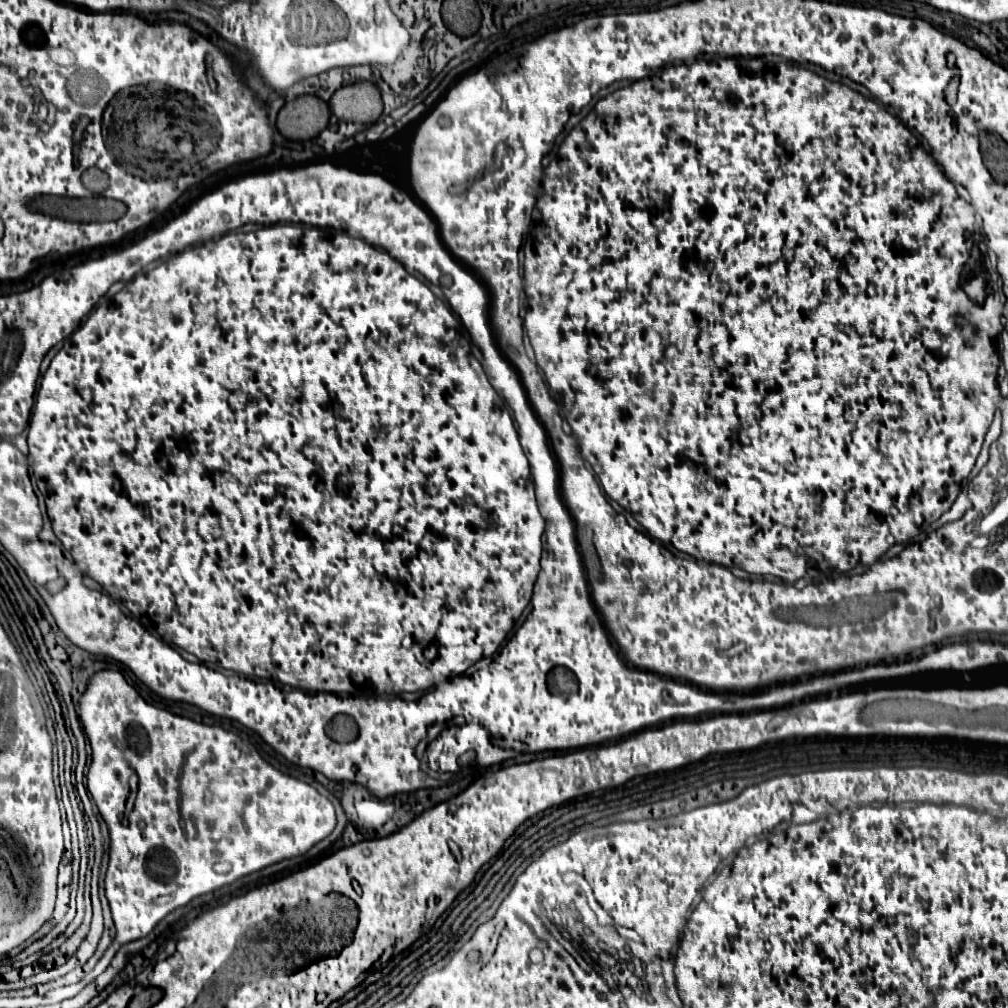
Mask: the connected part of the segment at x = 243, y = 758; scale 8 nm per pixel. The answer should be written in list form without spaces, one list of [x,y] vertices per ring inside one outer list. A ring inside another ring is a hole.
[[[99,670],[99,672],[95,672],[95,674],[93,674],[93,676],[91,676],[91,678],[89,678],[89,682],[87,682],[87,686],[85,686],[85,690],[83,690],[83,694],[81,694],[81,698],[79,698],[79,718],[81,718],[81,724],[83,724],[83,730],[85,730],[85,734],[87,734],[87,738],[89,738],[89,744],[91,744],[91,750],[93,750],[93,752],[91,752],[91,766],[89,766],[89,774],[87,774],[87,788],[89,788],[89,792],[91,792],[91,796],[93,796],[93,800],[95,800],[95,804],[97,804],[97,808],[99,808],[99,812],[101,812],[101,816],[103,816],[103,820],[105,820],[105,822],[107,822],[107,828],[109,828],[109,844],[111,844],[111,850],[109,850],[109,866],[107,866],[107,874],[105,874],[105,896],[107,896],[107,900],[109,900],[109,906],[111,906],[111,912],[113,912],[113,922],[115,922],[115,928],[117,928],[117,934],[115,934],[115,940],[113,940],[113,942],[111,942],[111,946],[109,946],[109,948],[107,948],[107,950],[105,950],[105,954],[103,954],[103,958],[101,958],[101,960],[99,960],[99,962],[97,962],[97,966],[95,966],[95,968],[93,968],[93,970],[91,970],[91,972],[89,972],[89,974],[87,974],[87,976],[85,976],[85,978],[83,978],[83,980],[79,980],[79,982],[75,982],[75,984],[69,984],[69,986],[61,986],[61,988],[55,988],[55,990],[53,990],[53,992],[51,992],[51,994],[45,994],[45,996],[43,996],[43,998],[39,998],[39,1000],[37,1000],[37,1002],[35,1002],[35,1004],[53,1004],[53,1002],[61,1002],[61,1000],[65,1000],[65,998],[73,998],[73,996],[77,996],[77,994],[79,994],[79,992],[81,992],[81,990],[83,990],[83,988],[85,988],[85,986],[87,986],[87,984],[89,984],[89,982],[91,982],[91,980],[95,980],[95,978],[97,978],[97,976],[99,976],[99,974],[101,974],[101,972],[103,972],[103,970],[105,970],[105,968],[107,968],[107,966],[109,966],[109,964],[111,964],[111,960],[113,960],[113,956],[115,956],[115,954],[117,954],[117,950],[119,950],[119,948],[121,948],[121,946],[123,946],[123,944],[127,944],[127,942],[133,942],[133,940],[137,940],[137,938],[145,938],[145,936],[147,936],[147,934],[149,934],[149,932],[153,932],[153,928],[155,928],[155,926],[157,926],[157,924],[159,924],[159,922],[161,922],[161,920],[163,920],[163,918],[165,918],[165,916],[167,916],[167,914],[171,914],[171,912],[173,912],[173,910],[177,910],[177,908],[181,908],[181,906],[185,906],[185,904],[189,904],[189,902],[191,902],[191,900],[193,900],[193,898],[197,898],[197,896],[203,896],[203,894],[209,894],[209,892],[215,892],[215,890],[219,890],[219,888],[221,888],[221,886],[225,886],[225,884],[231,884],[231,882],[235,882],[235,880],[239,880],[239,878],[243,878],[243,876],[247,876],[247,874],[251,874],[251,872],[257,872],[257,870],[263,870],[263,868],[267,868],[267,866],[271,866],[271,864],[275,864],[275,862],[281,862],[281,860],[287,860],[287,858],[295,858],[295,856],[299,856],[299,854],[305,854],[305,852],[307,852],[307,850],[309,850],[309,848],[311,848],[311,846],[315,846],[315,844],[317,844],[317,842],[321,842],[321,840],[325,840],[325,838],[327,838],[327,836],[329,836],[329,834],[331,834],[331,832],[333,832],[333,830],[335,830],[335,826],[337,826],[337,816],[335,816],[335,806],[333,806],[333,804],[331,804],[331,800],[329,800],[329,798],[325,798],[325,796],[321,796],[321,794],[319,794],[319,792],[317,792],[317,790],[315,790],[315,788],[313,788],[313,786],[309,786],[309,784],[308,784],[308,783],[306,783],[306,782],[303,782],[303,780],[297,780],[297,778],[295,778],[295,777],[291,777],[291,776],[289,776],[289,775],[287,775],[287,774],[283,774],[283,772],[279,772],[279,770],[277,770],[277,768],[273,768],[273,766],[271,766],[271,764],[267,764],[267,762],[265,762],[265,760],[263,760],[263,758],[261,758],[261,756],[259,756],[259,752],[257,752],[257,750],[255,750],[255,746],[253,746],[253,744],[251,744],[251,742],[245,742],[245,741],[243,741],[243,740],[241,740],[241,738],[240,738],[240,737],[239,737],[239,736],[237,736],[237,734],[235,734],[235,733],[233,733],[233,732],[231,732],[231,731],[228,731],[228,730],[225,730],[225,729],[224,729],[224,728],[223,728],[223,727],[221,727],[221,726],[216,726],[216,725],[206,725],[206,724],[203,724],[203,723],[201,723],[201,722],[196,722],[196,721],[194,721],[194,720],[191,720],[191,719],[189,719],[189,718],[181,718],[181,716],[173,716],[173,714],[169,714],[169,712],[165,712],[165,710],[161,710],[161,708],[155,708],[155,706],[151,706],[151,704],[147,704],[147,702],[145,702],[145,700],[143,700],[143,698],[141,698],[141,696],[139,696],[139,694],[137,694],[137,690],[135,690],[135,688],[133,688],[133,686],[129,686],[129,684],[127,684],[127,682],[125,682],[125,678],[123,678],[123,674],[121,674],[121,672],[113,672],[113,670]],[[131,768],[133,768],[133,770],[135,770],[135,772],[150,772],[150,776],[153,776],[153,780],[152,780],[152,779],[151,779],[151,786],[149,786],[149,788],[147,788],[147,802],[155,802],[155,808],[149,808],[149,806],[147,806],[147,808],[139,808],[139,816],[143,816],[143,820],[135,820],[135,812],[131,812],[131,811],[132,811],[132,810],[133,810],[133,808],[134,808],[134,804],[135,804],[135,800],[136,800],[136,796],[137,796],[137,790],[138,790],[138,777],[137,777],[137,775],[136,775],[136,774],[133,774],[133,775],[132,775],[132,776],[131,776],[131,778],[130,778],[130,794],[129,794],[129,774],[131,774]],[[121,820],[123,820],[123,821],[122,821],[122,823],[123,823],[123,824],[124,824],[124,825],[128,825],[128,823],[129,823],[129,824],[135,824],[135,828],[137,828],[137,826],[139,826],[139,824],[144,824],[144,832],[143,832],[143,830],[131,830],[131,828],[127,828],[127,826],[123,826],[123,824],[121,824]]]

